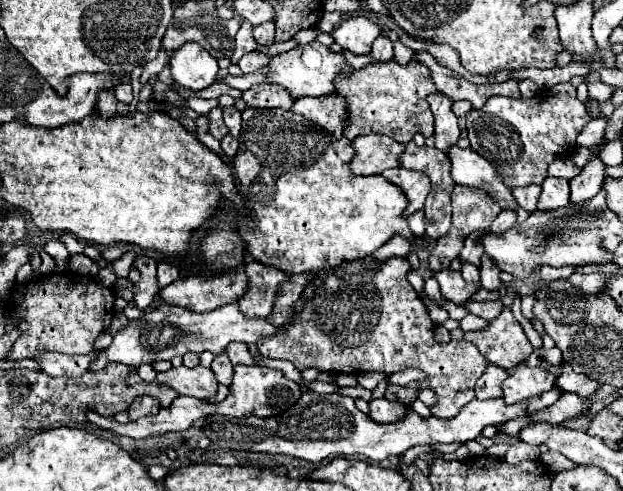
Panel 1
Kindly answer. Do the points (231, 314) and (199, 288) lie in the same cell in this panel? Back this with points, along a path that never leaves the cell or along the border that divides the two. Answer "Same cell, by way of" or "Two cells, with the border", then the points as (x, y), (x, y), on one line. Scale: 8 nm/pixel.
Two cells, with the border (163, 304), (184, 307), (185, 309), (202, 313), (212, 311), (233, 301), (239, 302)

